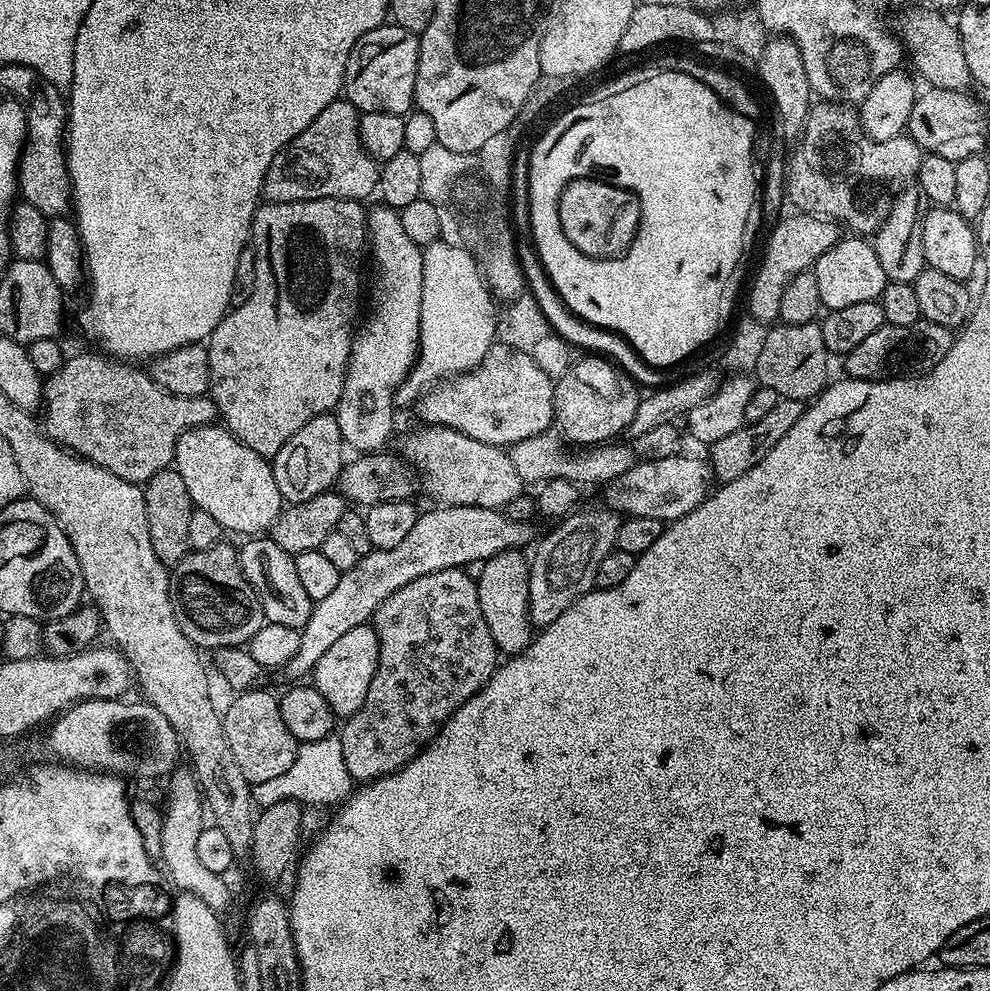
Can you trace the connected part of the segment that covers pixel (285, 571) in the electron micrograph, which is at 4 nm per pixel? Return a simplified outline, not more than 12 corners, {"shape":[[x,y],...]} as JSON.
{"shape":[[271,538],[239,545],[265,621],[302,629],[314,601],[293,553]]}

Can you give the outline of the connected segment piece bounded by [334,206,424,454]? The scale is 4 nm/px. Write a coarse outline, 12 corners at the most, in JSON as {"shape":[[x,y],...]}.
{"shape":[[367,209],[380,269],[334,409],[357,453],[392,436],[420,350],[421,245]]}

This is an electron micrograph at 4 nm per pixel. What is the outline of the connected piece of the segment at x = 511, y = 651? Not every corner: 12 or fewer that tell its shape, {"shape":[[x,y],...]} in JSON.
{"shape":[[494,554],[475,577],[482,618],[508,658],[534,639],[530,560]]}

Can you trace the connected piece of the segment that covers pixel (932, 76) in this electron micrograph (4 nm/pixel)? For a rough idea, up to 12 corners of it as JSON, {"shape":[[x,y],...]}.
{"shape":[[909,6],[903,51],[933,88],[973,83],[960,30],[947,15]]}

